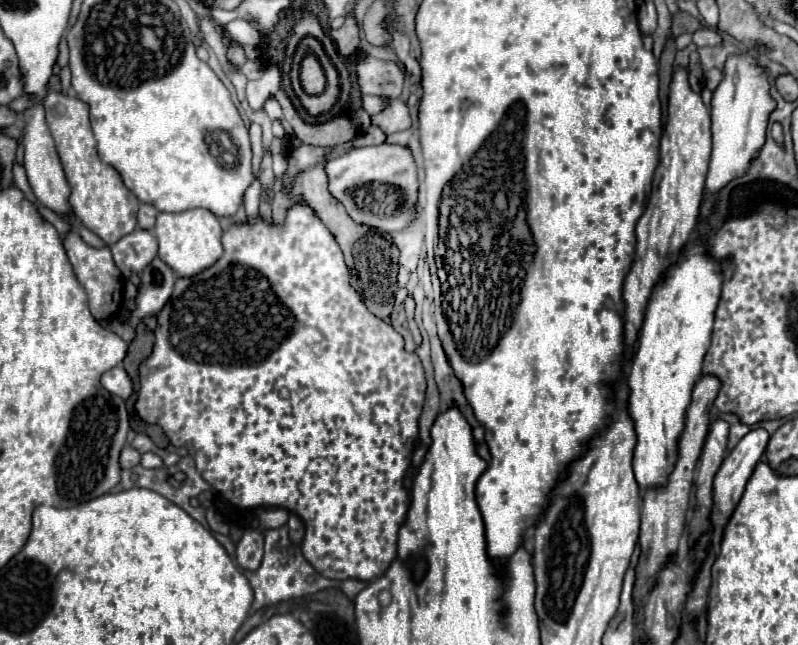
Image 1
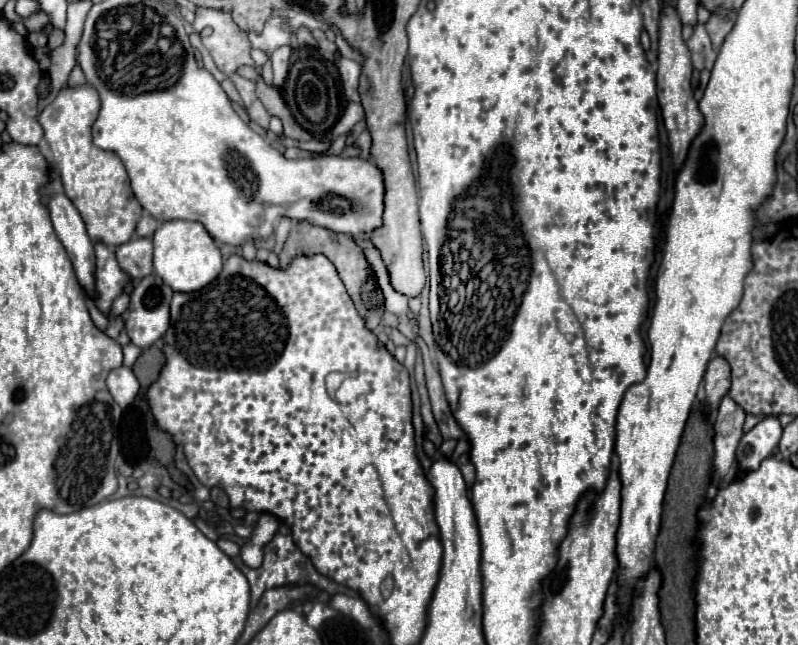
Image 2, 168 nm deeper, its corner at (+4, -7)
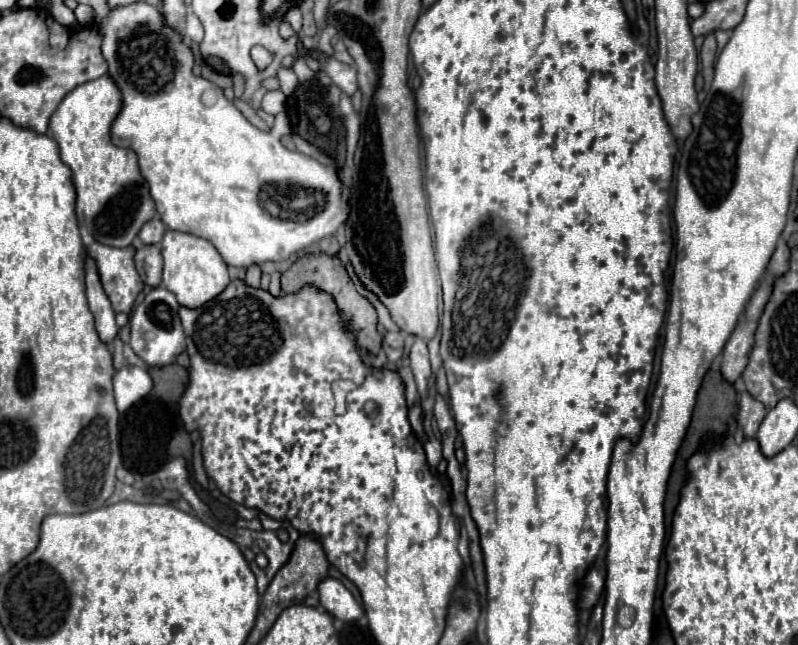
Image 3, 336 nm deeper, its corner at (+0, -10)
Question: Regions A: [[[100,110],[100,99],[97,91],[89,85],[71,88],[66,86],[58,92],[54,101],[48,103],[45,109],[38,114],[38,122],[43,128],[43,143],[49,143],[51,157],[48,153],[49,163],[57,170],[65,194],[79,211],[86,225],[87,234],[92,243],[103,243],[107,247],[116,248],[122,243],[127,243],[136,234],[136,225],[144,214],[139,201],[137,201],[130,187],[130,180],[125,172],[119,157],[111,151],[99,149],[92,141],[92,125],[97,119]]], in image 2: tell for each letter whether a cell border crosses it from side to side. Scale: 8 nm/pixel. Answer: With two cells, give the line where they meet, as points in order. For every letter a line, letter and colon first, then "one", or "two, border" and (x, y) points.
A: one

